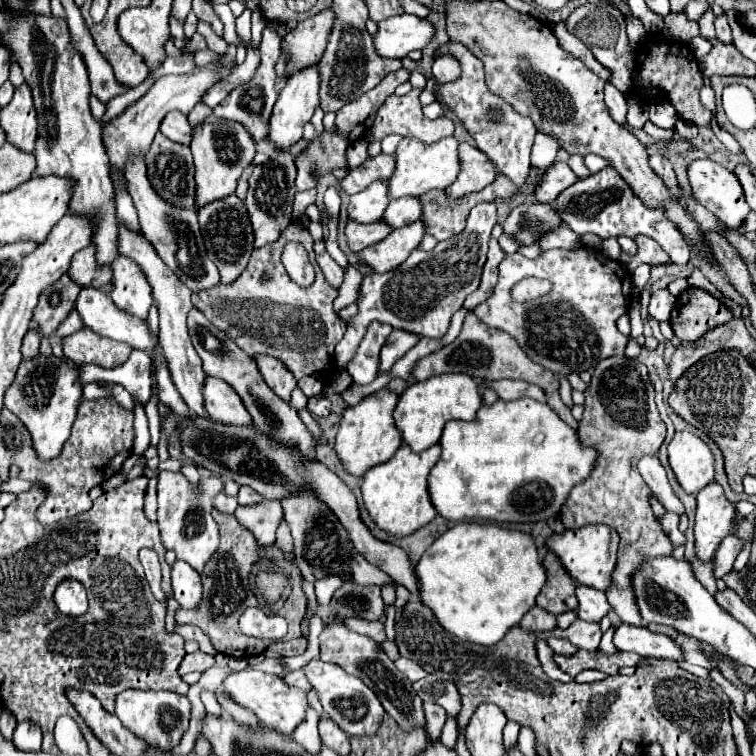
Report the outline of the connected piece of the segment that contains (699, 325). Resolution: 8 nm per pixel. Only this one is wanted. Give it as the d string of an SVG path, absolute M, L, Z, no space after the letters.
M689 289L677 297L671 311L671 327L681 341L695 341L719 323L733 319L733 313L717 297L703 289Z

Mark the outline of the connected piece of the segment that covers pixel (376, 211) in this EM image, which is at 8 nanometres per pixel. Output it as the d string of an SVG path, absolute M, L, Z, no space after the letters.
M381 179L371 183L361 193L355 193L349 203L349 217L359 223L379 221L389 205L387 189L389 189L389 181Z

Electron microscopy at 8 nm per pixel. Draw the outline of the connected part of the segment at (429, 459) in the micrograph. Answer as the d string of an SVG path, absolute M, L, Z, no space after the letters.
M403 443L389 461L371 467L363 475L363 485L361 485L363 501L373 521L381 529L385 529L391 535L409 535L411 531L417 531L419 527L423 527L423 523L429 523L437 515L429 499L427 475L431 467L439 461L439 455L441 455L439 443L421 453L411 451L411 447Z

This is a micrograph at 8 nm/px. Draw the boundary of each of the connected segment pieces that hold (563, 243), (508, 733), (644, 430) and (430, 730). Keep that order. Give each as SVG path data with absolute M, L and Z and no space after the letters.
M563 225L563 227L559 227L559 231L551 231L551 235L545 235L539 241L539 245L543 251L547 251L547 249L575 249L581 245L581 237Z
M509 721L509 723L505 725L505 729L503 729L503 743L505 743L505 749L507 749L507 751L515 747L519 729L521 729L521 725L519 725L519 723L513 723L513 721Z
M609 357L609 359L603 359L595 367L591 383L585 389L585 413L583 413L583 419L579 425L579 437L585 445L597 447L601 455L595 463L595 469L591 471L591 477L573 487L567 503L561 507L559 517L567 529L583 527L585 523L605 523L619 533L621 543L619 543L619 563L615 567L615 587L611 587L611 591L607 591L607 599L623 623L639 627L643 623L641 623L641 613L637 607L631 579L649 559L671 557L671 553L673 553L673 545L671 545L669 537L663 533L659 521L655 519L655 515L651 511L649 499L653 493L637 469L639 459L645 455L657 453L665 439L665 423L661 421L659 411L655 407L655 391L647 377L647 367L643 363L627 359L627 357Z
M427 701L423 705L423 709L425 709L425 719L427 719L427 737L435 741L441 735L441 727L445 723L447 713L445 713L445 709L441 705L435 705L431 701Z

